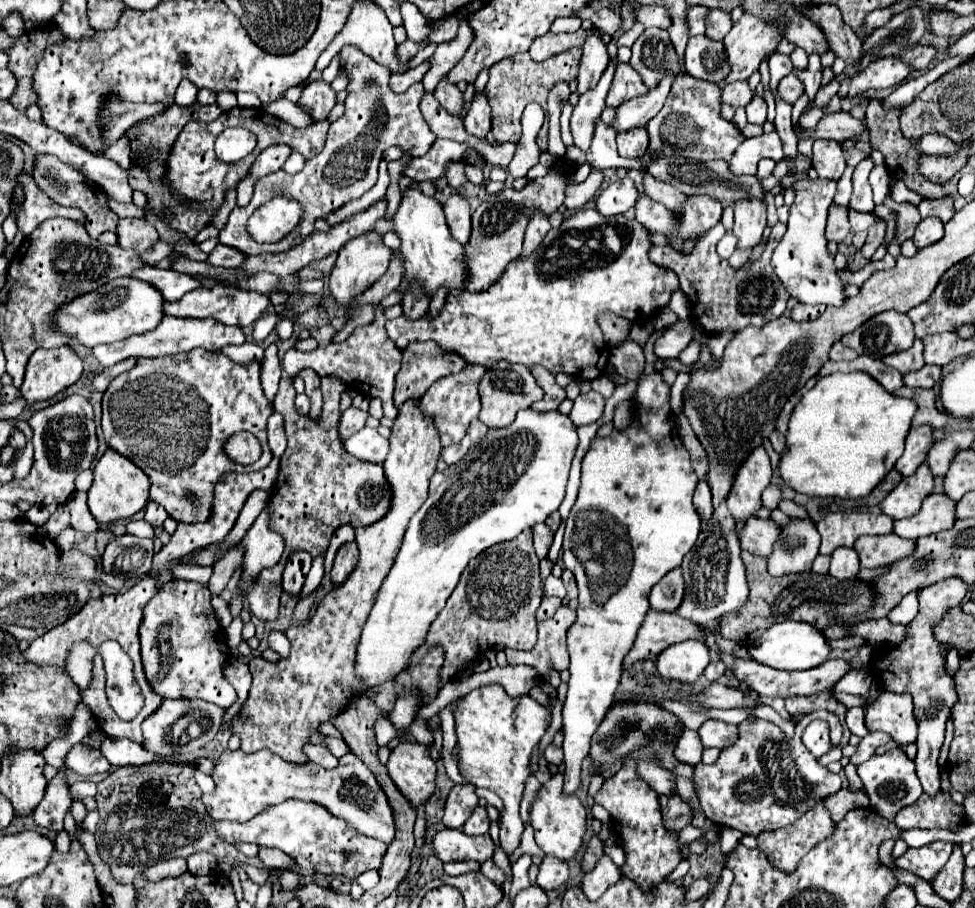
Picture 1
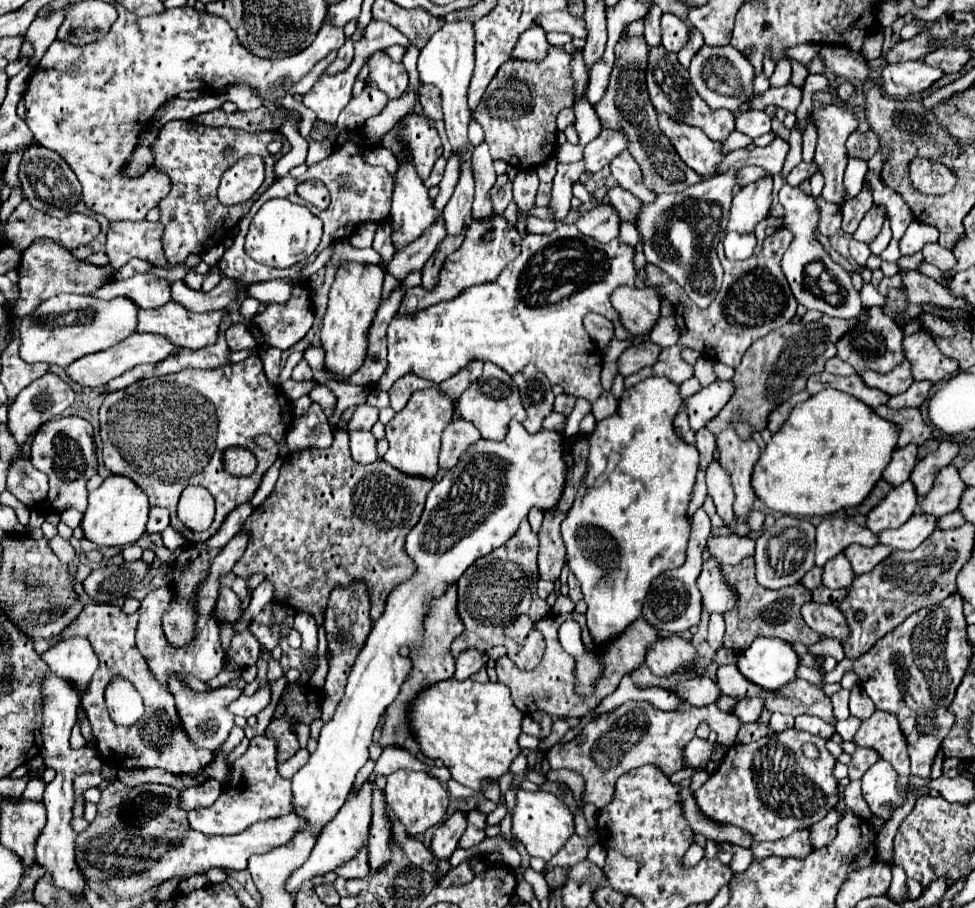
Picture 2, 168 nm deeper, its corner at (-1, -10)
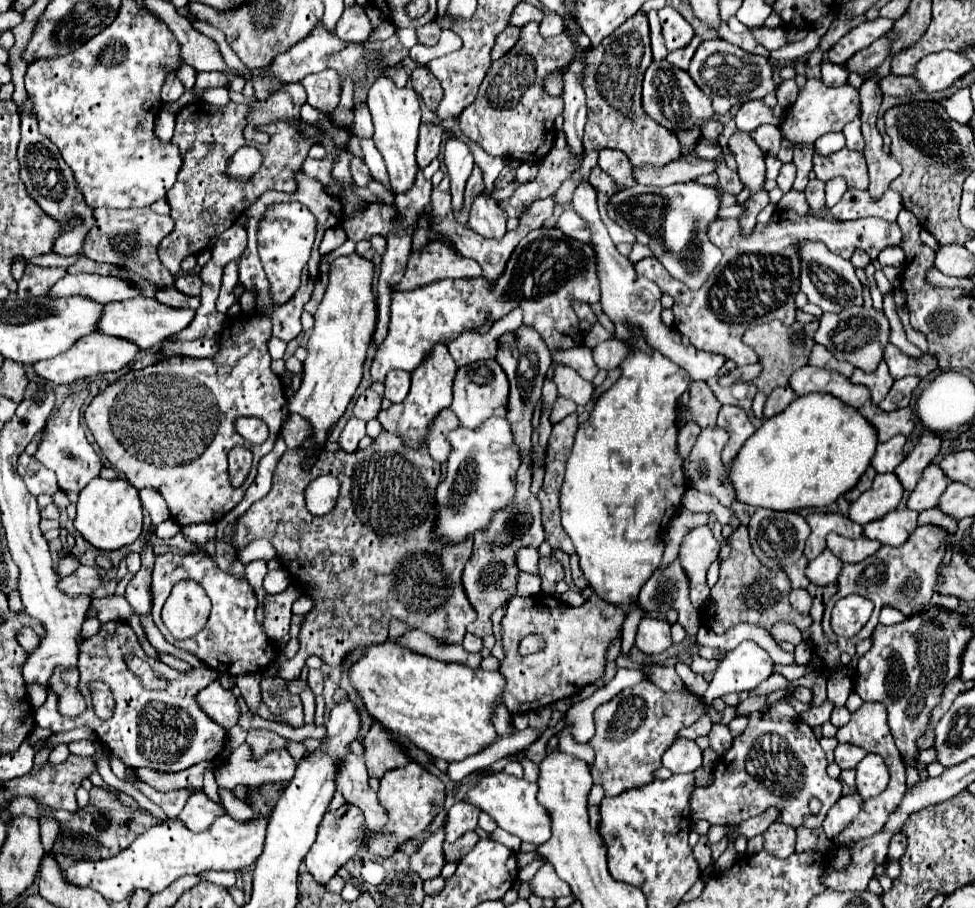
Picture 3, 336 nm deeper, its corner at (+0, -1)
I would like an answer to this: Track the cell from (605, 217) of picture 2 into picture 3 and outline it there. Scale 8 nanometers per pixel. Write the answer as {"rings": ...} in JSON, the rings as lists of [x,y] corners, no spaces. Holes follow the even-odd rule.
{"rings":[[[565,210],[559,216],[555,228],[561,230],[565,236],[579,240],[579,242],[589,242],[589,238],[591,238],[591,232],[585,228],[585,222],[573,210]]]}

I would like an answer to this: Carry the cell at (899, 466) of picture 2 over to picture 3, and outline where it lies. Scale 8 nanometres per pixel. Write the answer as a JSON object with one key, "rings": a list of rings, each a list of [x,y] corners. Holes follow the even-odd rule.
{"rings":[[[903,434],[893,436],[885,444],[877,444],[877,450],[875,450],[873,458],[871,458],[871,466],[881,474],[893,472],[895,466],[903,460],[903,444],[905,444]]]}

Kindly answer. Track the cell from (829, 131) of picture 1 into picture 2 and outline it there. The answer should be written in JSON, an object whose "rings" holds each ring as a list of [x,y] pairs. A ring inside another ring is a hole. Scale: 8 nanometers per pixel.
{"rings":[[[776,137],[770,145],[766,147],[756,147],[754,151],[738,149],[732,151],[732,155],[726,155],[722,165],[718,167],[718,173],[724,173],[728,167],[746,167],[746,165],[760,165],[772,175],[780,173],[786,161],[786,155],[790,151],[790,143],[786,139]]]}

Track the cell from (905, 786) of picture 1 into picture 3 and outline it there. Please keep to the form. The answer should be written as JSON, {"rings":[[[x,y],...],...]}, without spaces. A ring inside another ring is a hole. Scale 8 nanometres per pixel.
{"rings":[[[867,754],[855,768],[855,786],[861,798],[871,798],[887,788],[889,772],[881,756]]]}

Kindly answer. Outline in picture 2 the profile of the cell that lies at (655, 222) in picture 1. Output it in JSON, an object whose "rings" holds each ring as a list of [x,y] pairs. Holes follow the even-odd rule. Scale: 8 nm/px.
{"rings":[[[622,187],[610,189],[608,199],[618,209],[620,219],[626,219],[628,223],[634,223],[634,215],[638,213],[638,207],[642,207],[640,199],[634,199],[634,195],[630,195],[630,191],[626,191]]]}

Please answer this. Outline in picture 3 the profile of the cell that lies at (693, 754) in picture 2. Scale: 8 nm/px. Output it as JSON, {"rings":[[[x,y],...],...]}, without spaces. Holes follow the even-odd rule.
{"rings":[[[677,740],[663,754],[663,766],[673,774],[677,772],[695,772],[701,768],[701,748],[693,740]]]}

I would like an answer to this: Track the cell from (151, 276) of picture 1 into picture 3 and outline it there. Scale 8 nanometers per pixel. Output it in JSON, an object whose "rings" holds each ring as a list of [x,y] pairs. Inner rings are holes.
{"rings":[[[77,274],[77,276],[63,276],[53,290],[49,290],[47,298],[69,298],[69,296],[83,296],[91,298],[101,304],[109,304],[115,300],[135,298],[141,292],[127,284],[125,280],[111,278],[111,276],[97,276],[97,274]]]}

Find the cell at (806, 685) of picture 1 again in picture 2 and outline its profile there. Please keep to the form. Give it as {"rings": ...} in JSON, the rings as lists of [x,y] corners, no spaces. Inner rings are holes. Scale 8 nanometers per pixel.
{"rings":[[[722,665],[718,667],[718,687],[722,689],[724,695],[730,697],[764,697],[764,695],[774,695],[770,691],[762,691],[762,687],[754,687],[754,683],[746,683],[746,679],[742,679],[742,673],[738,671],[736,665]]]}

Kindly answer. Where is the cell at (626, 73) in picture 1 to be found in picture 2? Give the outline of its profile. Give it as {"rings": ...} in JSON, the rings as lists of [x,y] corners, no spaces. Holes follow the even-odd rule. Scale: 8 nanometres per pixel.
{"rings":[[[624,39],[616,43],[616,63],[610,75],[610,85],[604,99],[594,107],[604,129],[622,129],[628,133],[630,143],[628,151],[642,167],[644,185],[656,193],[682,193],[688,185],[700,183],[702,177],[690,169],[674,151],[670,141],[660,133],[656,123],[656,111],[650,103],[646,91],[646,59],[648,59],[648,45],[644,39]]]}

